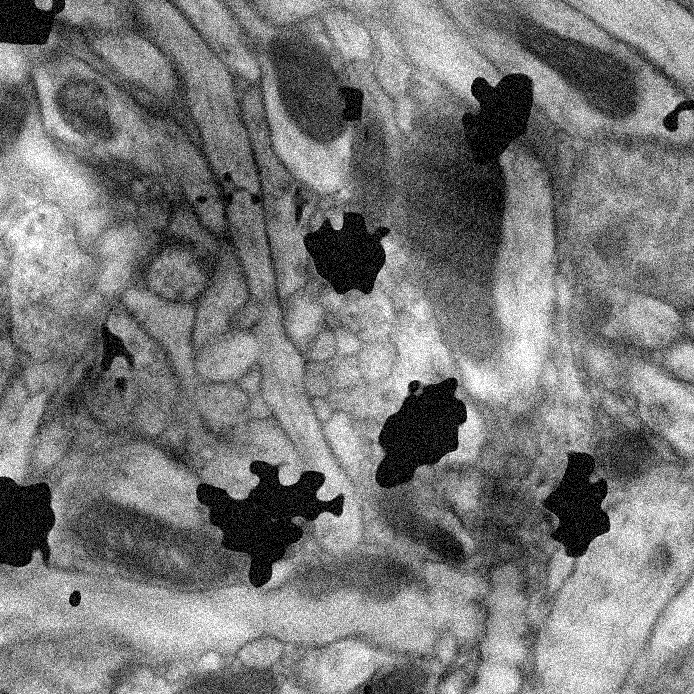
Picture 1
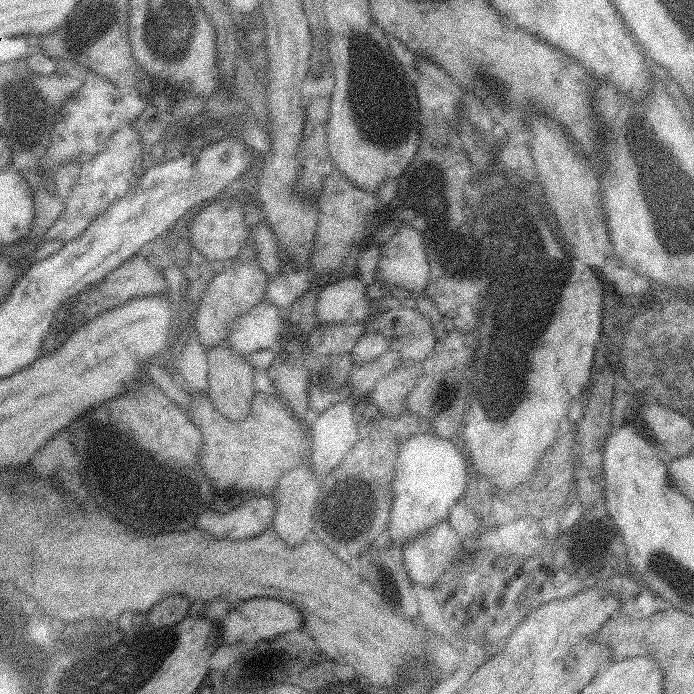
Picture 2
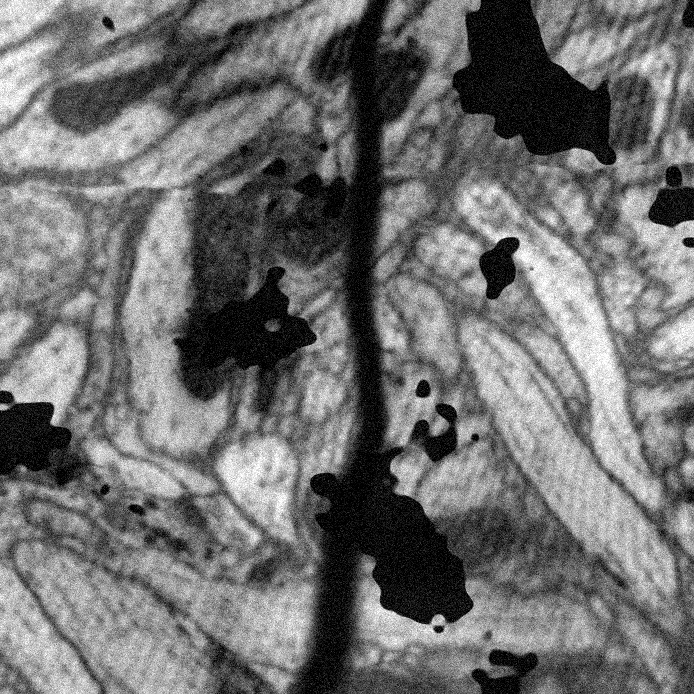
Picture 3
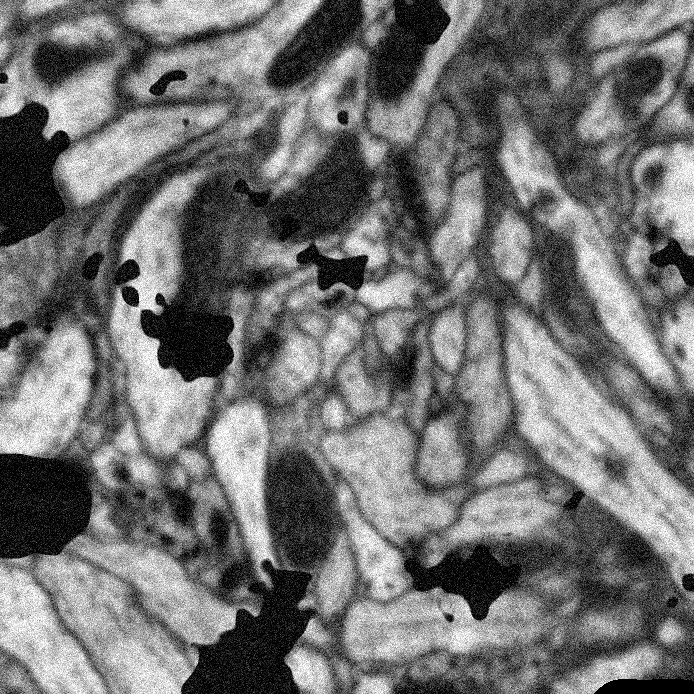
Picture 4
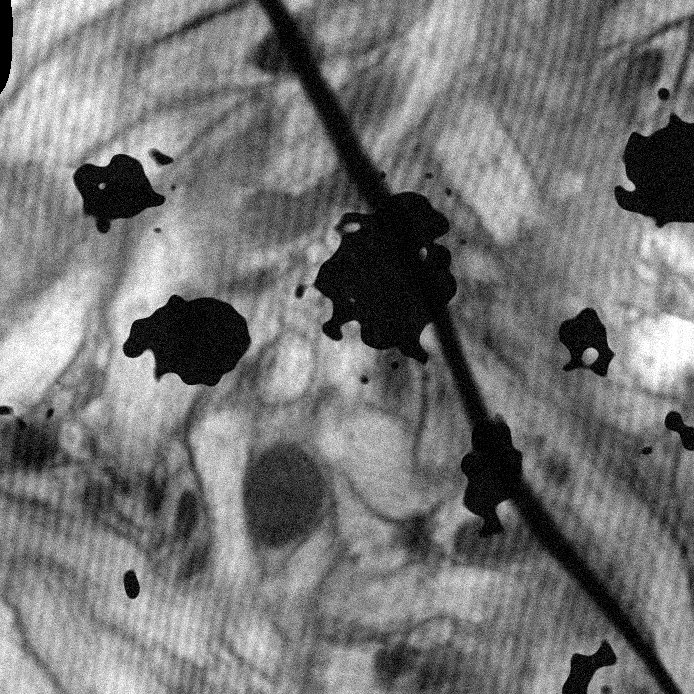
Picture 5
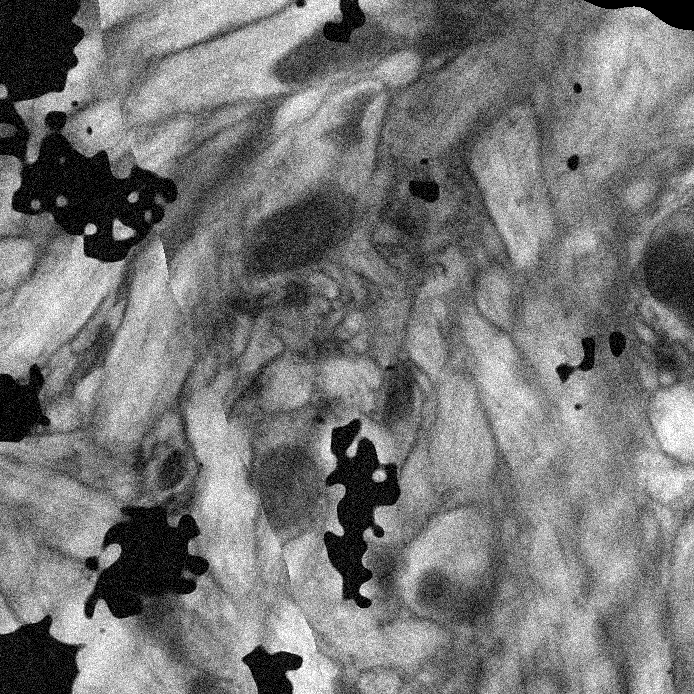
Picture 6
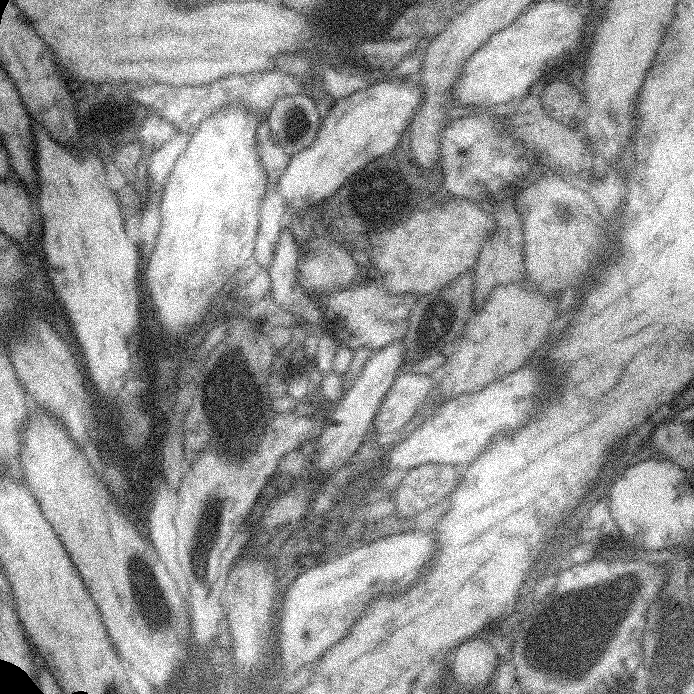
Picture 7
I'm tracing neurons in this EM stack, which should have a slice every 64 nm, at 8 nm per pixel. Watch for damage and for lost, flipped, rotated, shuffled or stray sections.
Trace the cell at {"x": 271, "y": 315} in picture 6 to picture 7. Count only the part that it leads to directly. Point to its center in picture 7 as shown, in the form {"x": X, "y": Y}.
{"x": 288, "y": 293}

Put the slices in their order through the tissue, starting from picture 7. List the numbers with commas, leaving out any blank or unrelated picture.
7, 6, 5, 4, 3, 2, 1

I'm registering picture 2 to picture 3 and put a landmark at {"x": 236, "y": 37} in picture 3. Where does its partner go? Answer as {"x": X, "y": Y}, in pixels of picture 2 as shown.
{"x": 614, "y": 105}

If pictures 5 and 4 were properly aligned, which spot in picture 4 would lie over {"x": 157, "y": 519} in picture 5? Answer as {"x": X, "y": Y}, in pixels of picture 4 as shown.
{"x": 188, "y": 534}

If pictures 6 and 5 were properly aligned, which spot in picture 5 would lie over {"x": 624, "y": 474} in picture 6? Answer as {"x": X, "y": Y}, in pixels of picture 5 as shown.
{"x": 604, "y": 421}

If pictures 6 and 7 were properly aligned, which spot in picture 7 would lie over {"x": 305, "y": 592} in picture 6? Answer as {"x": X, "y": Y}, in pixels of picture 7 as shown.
{"x": 455, "y": 139}

